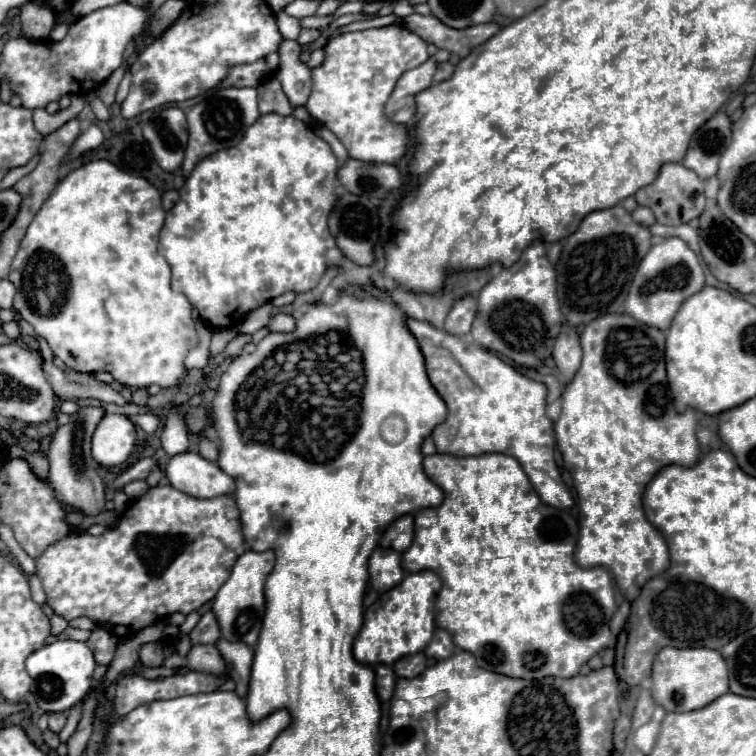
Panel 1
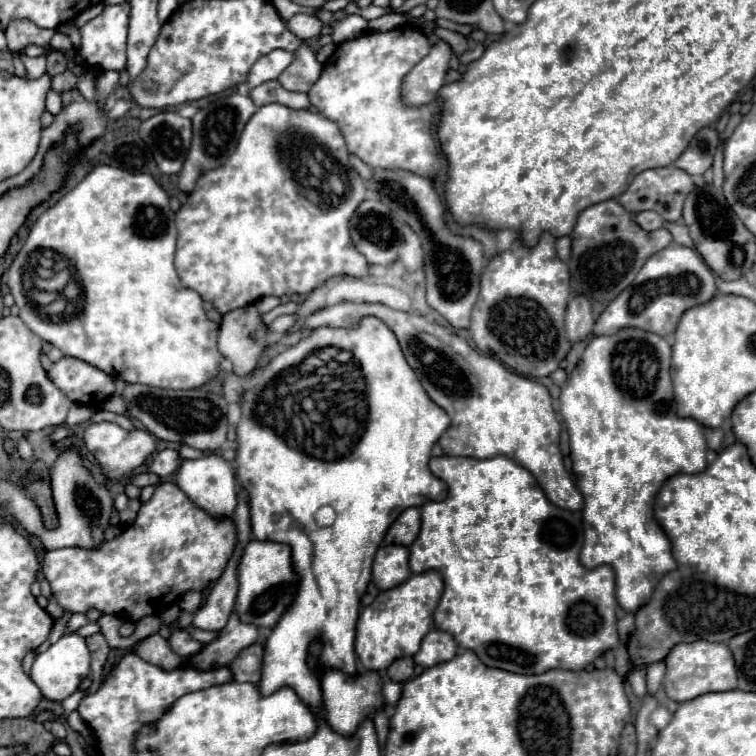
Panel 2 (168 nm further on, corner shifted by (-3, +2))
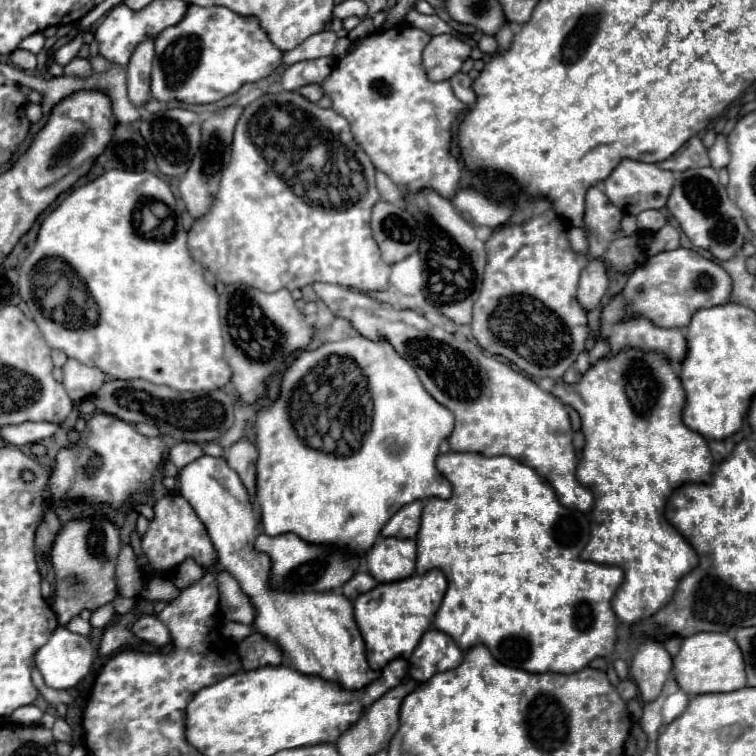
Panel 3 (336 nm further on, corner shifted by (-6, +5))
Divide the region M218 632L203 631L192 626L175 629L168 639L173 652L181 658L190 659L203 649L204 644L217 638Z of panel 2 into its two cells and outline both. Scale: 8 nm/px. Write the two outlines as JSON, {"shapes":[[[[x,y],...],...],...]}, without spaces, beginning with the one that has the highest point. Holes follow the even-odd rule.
{"shapes":[[[[192,626],[186,627],[186,631],[189,632],[190,636],[193,636],[195,639],[198,639],[200,643],[209,643],[217,638],[218,632],[211,632],[211,631],[203,631]]],[[[176,628],[168,639],[168,642],[173,652],[186,660],[198,654],[204,646],[204,643],[200,643],[198,639],[190,636],[186,628]]]]}

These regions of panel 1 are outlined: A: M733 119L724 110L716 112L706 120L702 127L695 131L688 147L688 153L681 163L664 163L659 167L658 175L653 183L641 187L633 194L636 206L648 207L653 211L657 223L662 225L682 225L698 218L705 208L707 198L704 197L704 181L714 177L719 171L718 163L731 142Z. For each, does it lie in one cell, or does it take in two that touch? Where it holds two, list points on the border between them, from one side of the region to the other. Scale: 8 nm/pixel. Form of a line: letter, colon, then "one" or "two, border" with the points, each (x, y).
A: two, border (680, 164), (689, 168), (701, 179)

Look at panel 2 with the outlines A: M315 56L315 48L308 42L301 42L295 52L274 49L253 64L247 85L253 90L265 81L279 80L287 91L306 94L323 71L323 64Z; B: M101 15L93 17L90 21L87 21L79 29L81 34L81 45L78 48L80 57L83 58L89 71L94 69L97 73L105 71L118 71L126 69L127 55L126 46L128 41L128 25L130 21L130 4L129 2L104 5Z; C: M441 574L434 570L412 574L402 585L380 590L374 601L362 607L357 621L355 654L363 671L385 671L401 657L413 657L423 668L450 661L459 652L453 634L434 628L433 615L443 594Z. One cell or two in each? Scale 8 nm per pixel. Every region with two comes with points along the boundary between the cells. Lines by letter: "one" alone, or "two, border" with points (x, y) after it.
A: two, border (294, 52), (290, 63), (278, 75), (278, 79)
B: one
C: two, border (433, 628), (421, 639), (419, 648), (413, 654), (413, 657)

